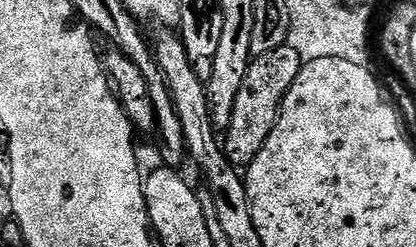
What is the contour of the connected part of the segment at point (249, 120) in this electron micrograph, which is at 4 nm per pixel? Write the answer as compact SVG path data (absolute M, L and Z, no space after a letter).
M286 44L253 58L243 78L239 95L232 110L231 122L223 134L223 151L230 164L236 168L246 168L255 160L259 151L277 125L283 98L298 77L304 60L297 50Z

